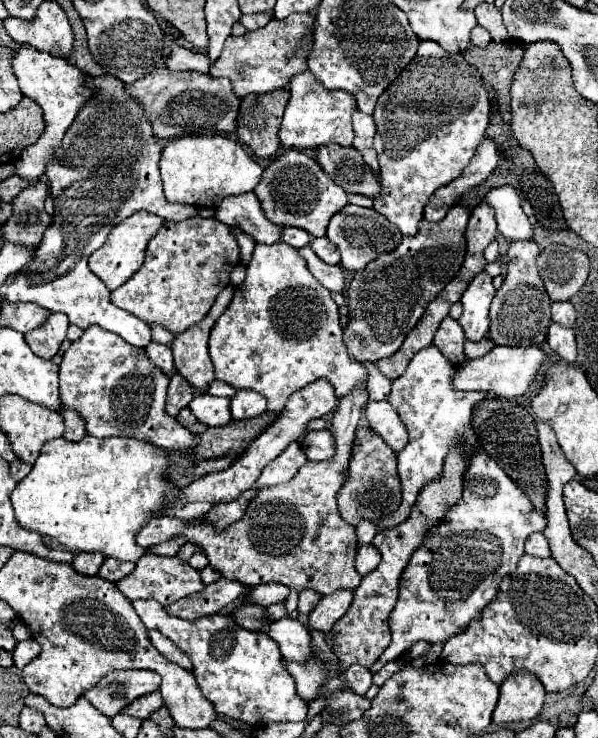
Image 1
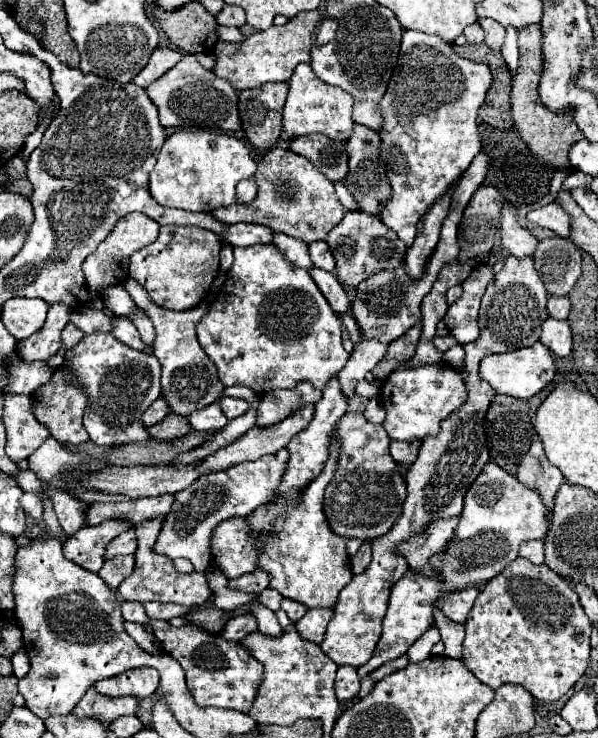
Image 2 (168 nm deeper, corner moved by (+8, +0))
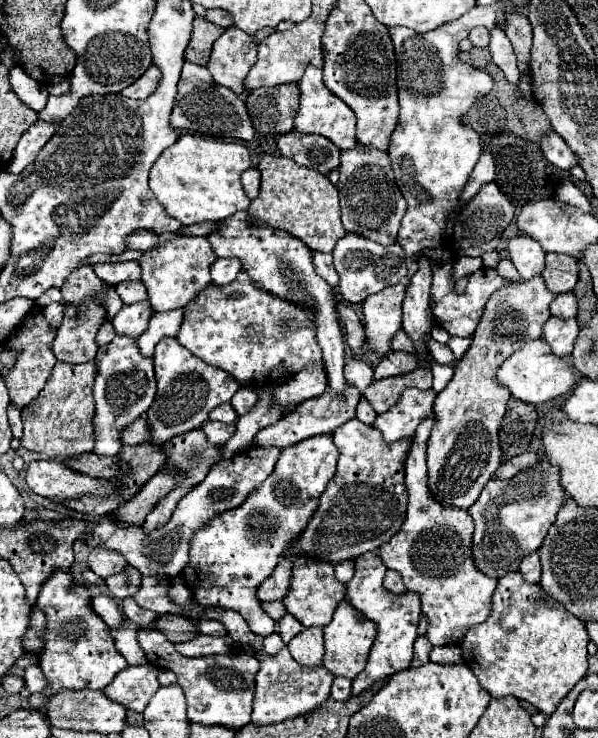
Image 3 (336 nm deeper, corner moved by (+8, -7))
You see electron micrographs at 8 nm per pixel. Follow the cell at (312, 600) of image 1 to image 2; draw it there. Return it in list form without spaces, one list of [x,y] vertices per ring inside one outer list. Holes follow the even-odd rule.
[[[283,599],[281,601],[281,609],[289,615],[289,619],[295,623],[295,621],[299,621],[303,615],[305,615],[305,605],[303,603],[299,603],[299,601],[293,601],[293,599]]]

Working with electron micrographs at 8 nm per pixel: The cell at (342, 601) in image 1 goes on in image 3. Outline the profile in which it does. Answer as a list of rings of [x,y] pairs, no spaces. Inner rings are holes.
[[[305,628],[287,644],[287,648],[301,666],[307,666],[307,668],[321,666],[321,662],[323,662],[323,630]]]

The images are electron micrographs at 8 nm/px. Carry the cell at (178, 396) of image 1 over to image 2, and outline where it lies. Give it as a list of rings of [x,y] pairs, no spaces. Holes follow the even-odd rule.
[[[159,397],[159,399],[145,411],[145,417],[143,417],[145,427],[155,425],[157,421],[163,421],[163,417],[167,417],[167,413],[169,413],[169,403],[165,401],[165,397]]]

